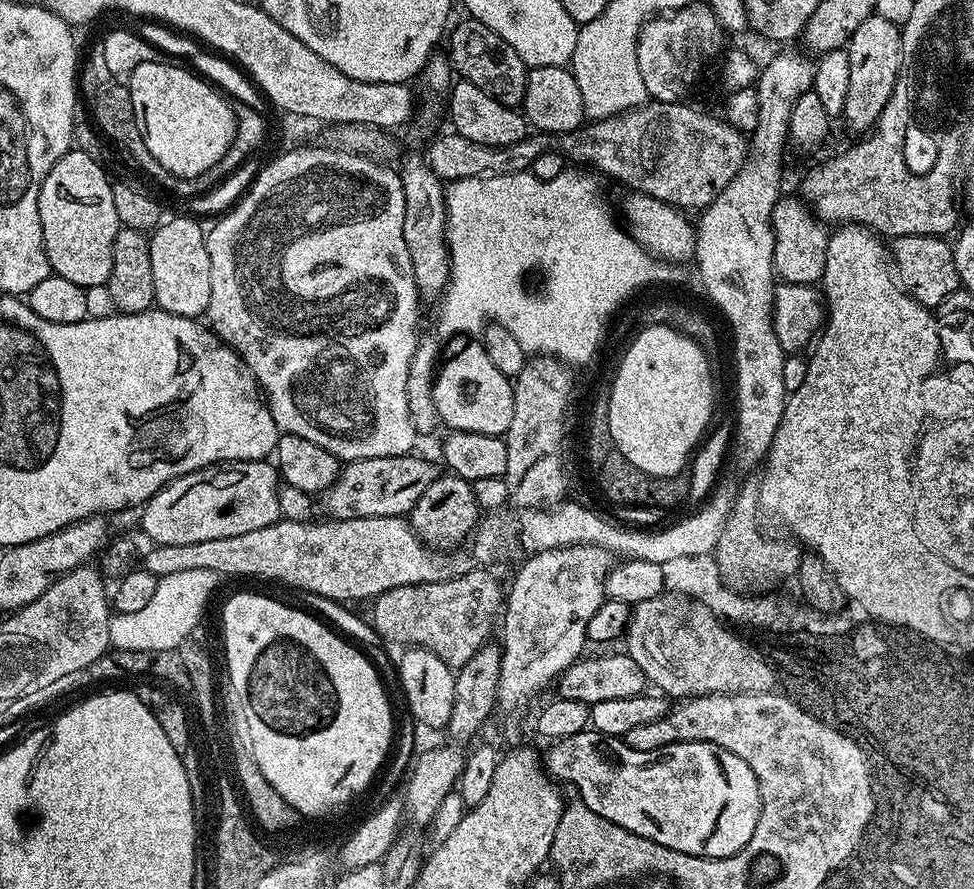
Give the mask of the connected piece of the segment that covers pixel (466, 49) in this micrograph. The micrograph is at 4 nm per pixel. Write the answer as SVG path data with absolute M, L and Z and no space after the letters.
M464 18L457 28L451 29L447 44L446 55L459 79L474 82L478 90L486 90L490 98L502 102L507 108L519 109L523 105L529 67L518 58L510 42L502 42L502 38L498 38L494 30L482 26L482 22Z

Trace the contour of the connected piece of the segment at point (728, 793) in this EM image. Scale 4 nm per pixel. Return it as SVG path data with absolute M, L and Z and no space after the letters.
M585 730L578 734L570 734L570 738L562 738L555 741L551 745L552 748L542 756L542 764L553 781L561 782L565 780L568 784L576 787L576 792L580 795L579 803L588 807L594 814L600 815L604 819L608 819L614 826L620 826L622 829L629 831L631 835L638 835L650 842L657 843L659 847L668 847L672 851L681 851L687 856L701 856L707 860L717 860L718 858L726 858L738 854L738 850L742 850L742 846L746 846L746 842L750 842L750 838L754 834L754 826L758 826L758 818L760 817L760 791L758 790L758 778L754 774L754 770L750 770L750 766L746 766L746 762L742 762L742 758L738 758L738 754L730 754L730 750L722 750L722 746L718 746L714 742L678 742L677 744L667 744L658 750L634 750L618 736L603 736L591 730Z

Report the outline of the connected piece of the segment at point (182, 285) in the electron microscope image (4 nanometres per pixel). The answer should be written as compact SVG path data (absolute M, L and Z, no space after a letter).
M188 216L165 219L151 233L149 250L154 269L155 307L179 316L203 317L210 302L210 254L205 225Z

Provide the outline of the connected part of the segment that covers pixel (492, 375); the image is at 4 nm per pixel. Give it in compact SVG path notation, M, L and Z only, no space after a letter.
M483 343L468 344L460 348L448 361L439 365L432 386L434 406L438 406L438 418L445 429L470 434L490 434L504 436L510 426L510 418L514 418L514 384L509 376L502 374L486 354Z

